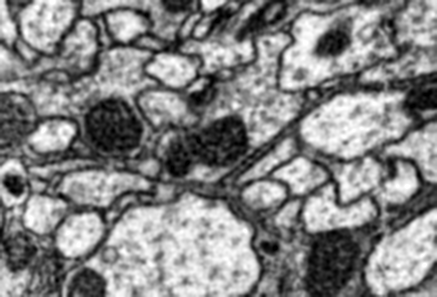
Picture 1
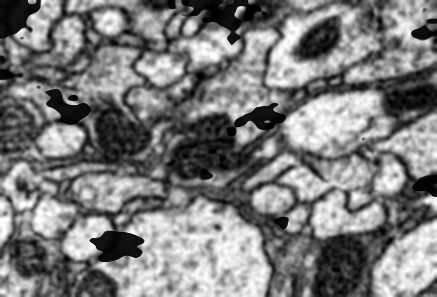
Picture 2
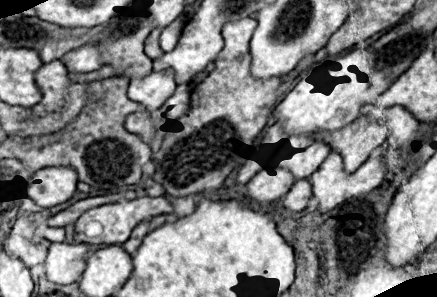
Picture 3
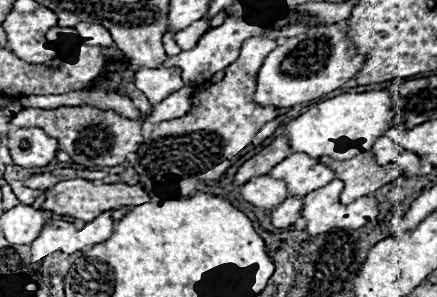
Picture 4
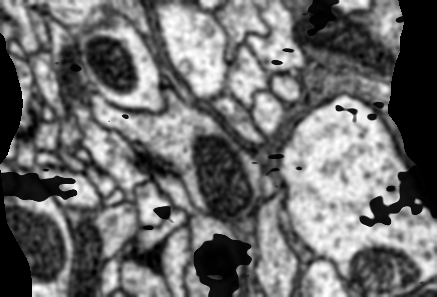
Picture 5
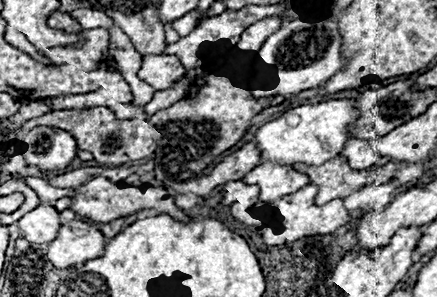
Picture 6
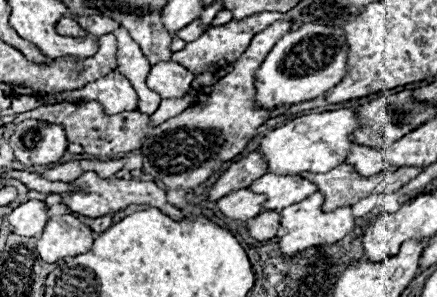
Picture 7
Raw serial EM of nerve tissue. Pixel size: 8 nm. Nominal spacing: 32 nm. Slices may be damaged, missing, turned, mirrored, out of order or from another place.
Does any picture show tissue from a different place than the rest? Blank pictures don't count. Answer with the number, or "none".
none

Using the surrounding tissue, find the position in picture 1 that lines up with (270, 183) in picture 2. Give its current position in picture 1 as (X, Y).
(259, 180)

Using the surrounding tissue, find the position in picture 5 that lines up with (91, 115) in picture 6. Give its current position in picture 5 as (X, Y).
(195, 289)

